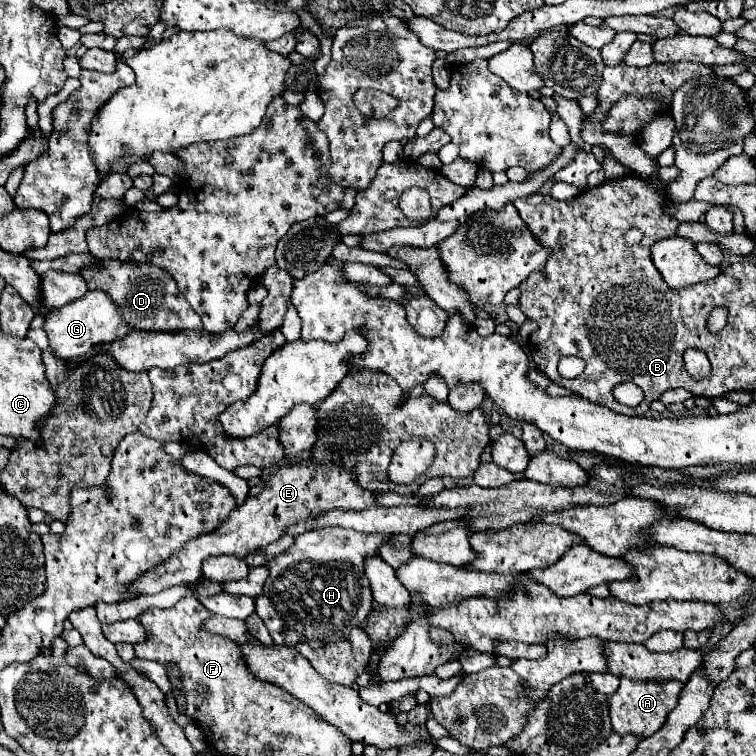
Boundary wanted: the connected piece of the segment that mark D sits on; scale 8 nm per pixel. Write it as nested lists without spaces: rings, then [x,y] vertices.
[[[100,260],[100,268],[86,268],[80,274],[90,290],[106,292],[114,304],[118,304],[124,322],[132,330],[154,332],[182,332],[202,330],[200,316],[192,310],[184,294],[178,290],[176,280],[154,264],[132,264],[124,260]]]

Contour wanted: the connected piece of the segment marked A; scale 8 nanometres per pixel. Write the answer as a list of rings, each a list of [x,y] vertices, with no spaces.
[[[620,678],[618,692],[608,696],[612,730],[616,734],[632,734],[638,738],[652,736],[666,722],[666,716],[676,706],[678,694],[682,688],[684,688],[684,682],[676,682],[676,680],[670,680],[670,682],[636,682],[636,680]]]

